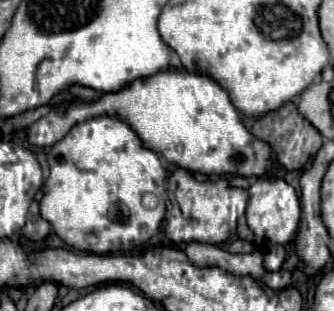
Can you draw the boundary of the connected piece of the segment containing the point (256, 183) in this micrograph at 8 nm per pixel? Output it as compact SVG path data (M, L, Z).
M251 177L248 188L248 206L246 220L250 230L254 232L254 244L264 248L270 244L288 244L293 240L300 222L300 202L296 190L286 184L282 178Z

